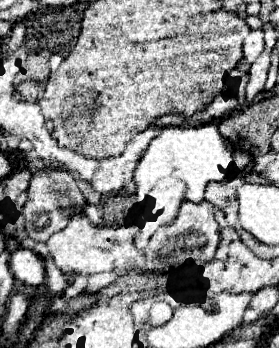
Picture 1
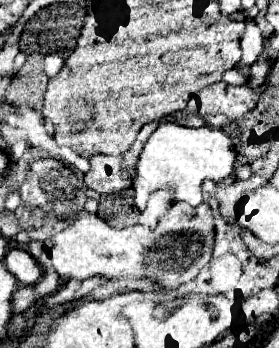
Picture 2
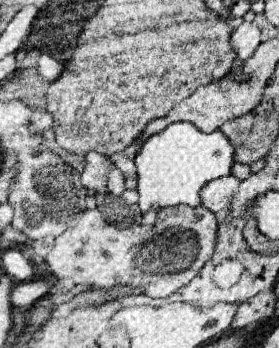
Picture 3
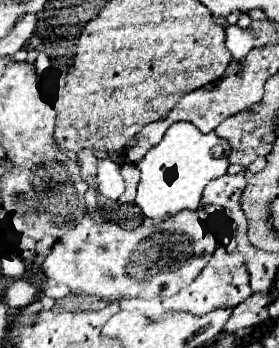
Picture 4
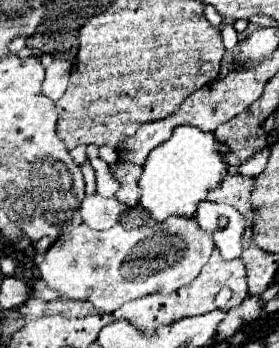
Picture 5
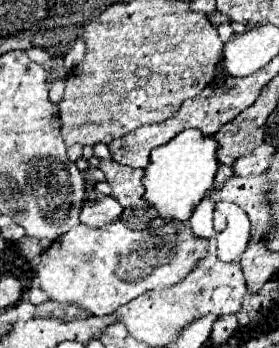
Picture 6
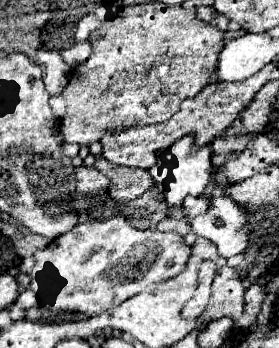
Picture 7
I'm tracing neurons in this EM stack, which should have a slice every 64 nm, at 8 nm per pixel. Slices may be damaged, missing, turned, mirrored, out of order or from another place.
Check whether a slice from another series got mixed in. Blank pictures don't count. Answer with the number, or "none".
none

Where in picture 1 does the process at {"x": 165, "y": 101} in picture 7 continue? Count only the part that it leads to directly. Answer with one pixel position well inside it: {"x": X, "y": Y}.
{"x": 159, "y": 46}

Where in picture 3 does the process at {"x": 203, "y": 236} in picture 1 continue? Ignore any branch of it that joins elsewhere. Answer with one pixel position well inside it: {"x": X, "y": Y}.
{"x": 159, "y": 260}

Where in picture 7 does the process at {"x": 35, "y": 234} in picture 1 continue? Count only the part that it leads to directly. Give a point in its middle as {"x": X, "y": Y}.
{"x": 13, "y": 147}

